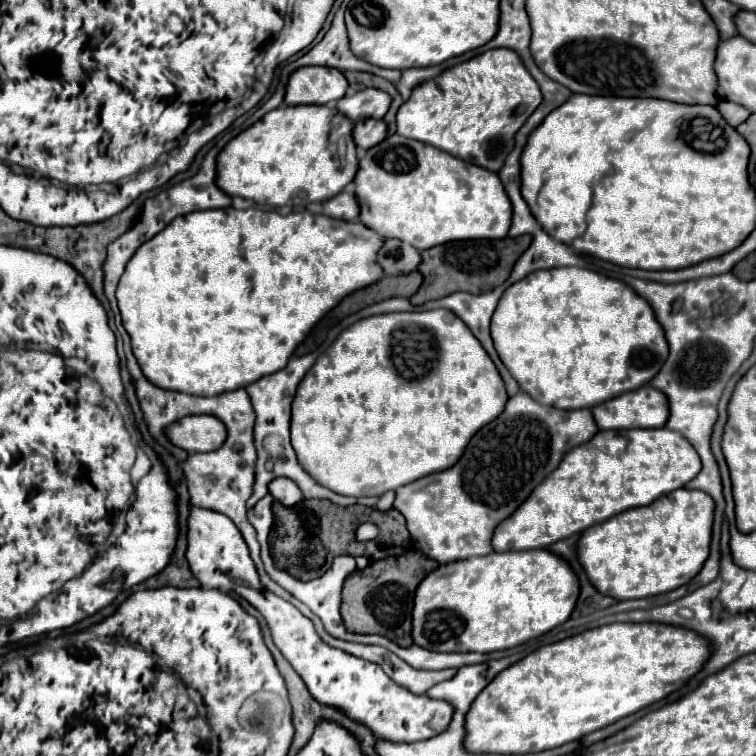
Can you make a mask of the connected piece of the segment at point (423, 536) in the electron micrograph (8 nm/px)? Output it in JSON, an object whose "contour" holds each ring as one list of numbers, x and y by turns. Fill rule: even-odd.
{"contour":[[519,392,507,400,505,410,493,422,471,438,455,466,397,488,393,508,405,516,413,546,439,564,485,556,491,552,493,528,557,468,567,450,591,440,597,430,587,408,555,410]]}

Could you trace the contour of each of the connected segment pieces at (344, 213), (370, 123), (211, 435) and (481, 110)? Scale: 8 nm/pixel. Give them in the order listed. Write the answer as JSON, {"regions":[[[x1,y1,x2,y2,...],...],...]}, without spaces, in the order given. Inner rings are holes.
{"regions":[[[341,192,329,200,323,202,323,214,337,218,337,220,357,220,359,216,359,206,353,196,353,192]],[[359,120,353,128,353,140,357,146,369,150,387,136,387,124,383,120]],[[185,416,165,428,167,440,185,452,213,452,225,438,225,426,215,416]],[[495,48,479,56,473,56,467,62,451,66,443,70,439,76,415,86,409,100,405,100,397,110,395,122,397,122,397,132,405,138,431,144,435,148,441,148,443,152,449,152,455,158,497,172,503,166,505,156,513,148,515,132,523,126,523,122,539,106,539,102,541,102,539,86,525,70,521,58,509,48]]]}

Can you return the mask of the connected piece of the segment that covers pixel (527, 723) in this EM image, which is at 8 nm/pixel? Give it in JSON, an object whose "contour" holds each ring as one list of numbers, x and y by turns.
{"contour":[[655,622,609,624,543,646,499,672,491,680,491,686,475,698,475,706,471,706,471,714,467,714,467,738,463,740,463,746,467,746,467,752,471,754,535,754,563,746,681,688,701,670,709,654,711,650,707,648,707,642,695,632]]}

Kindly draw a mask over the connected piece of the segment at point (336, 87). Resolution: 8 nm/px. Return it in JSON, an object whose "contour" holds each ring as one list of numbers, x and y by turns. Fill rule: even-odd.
{"contour":[[303,66,297,68,285,86,285,104,329,104,345,96,347,80,335,68]]}

